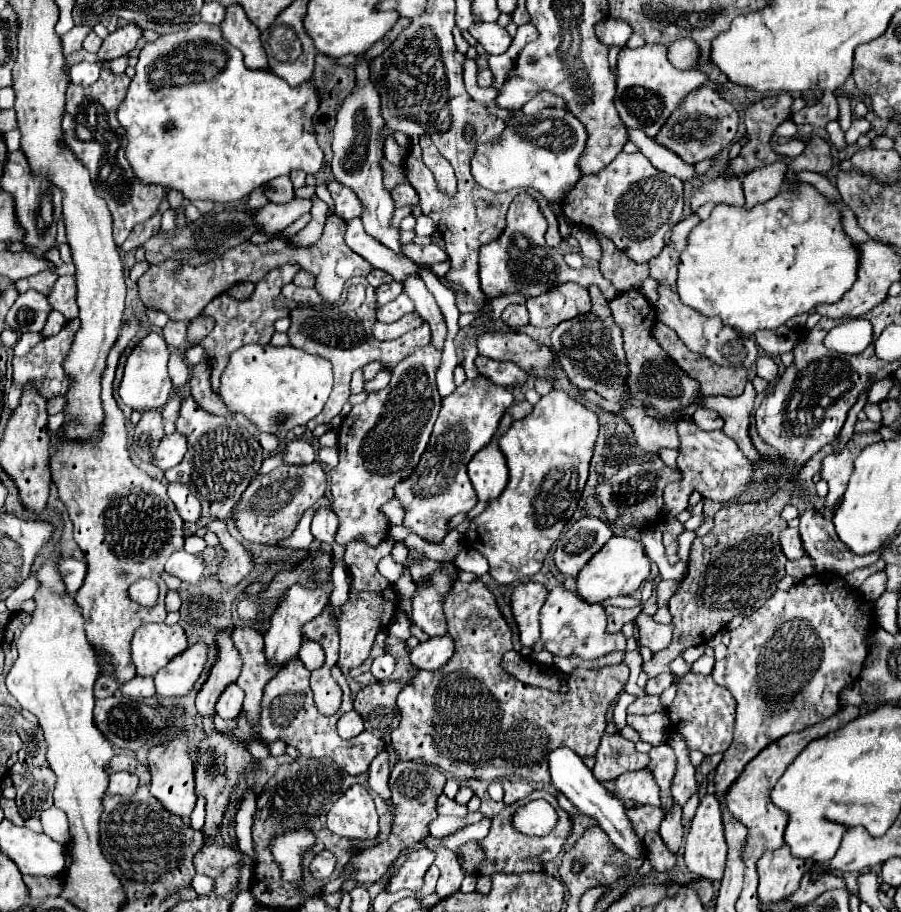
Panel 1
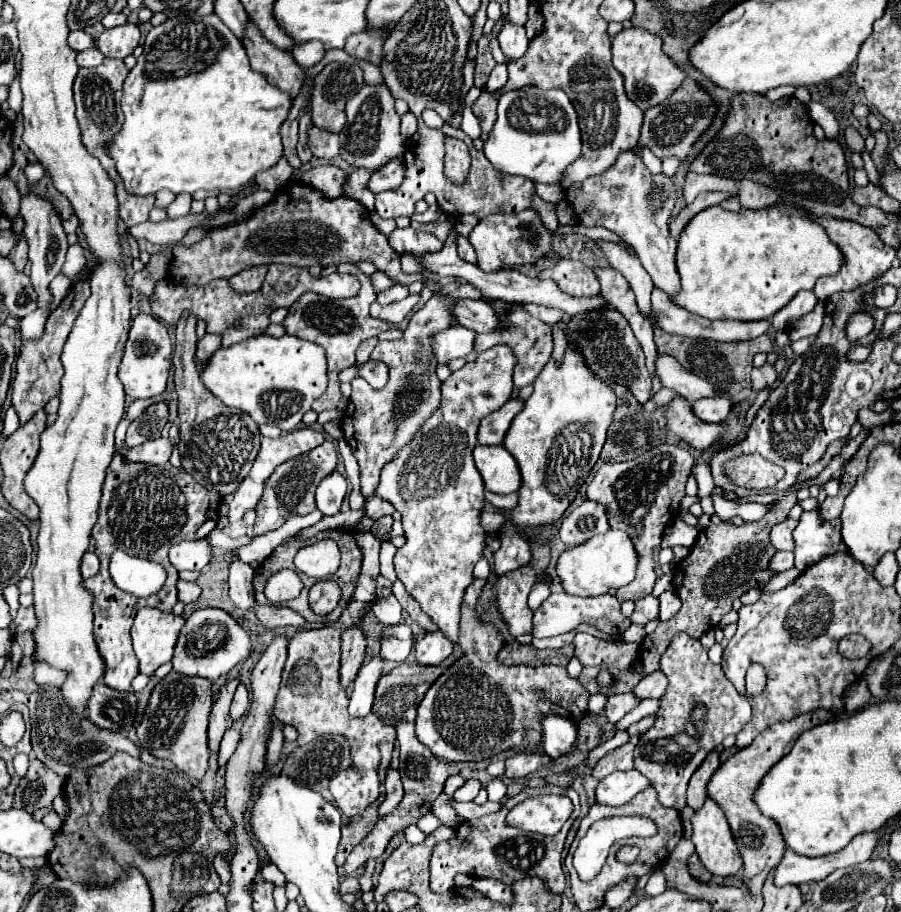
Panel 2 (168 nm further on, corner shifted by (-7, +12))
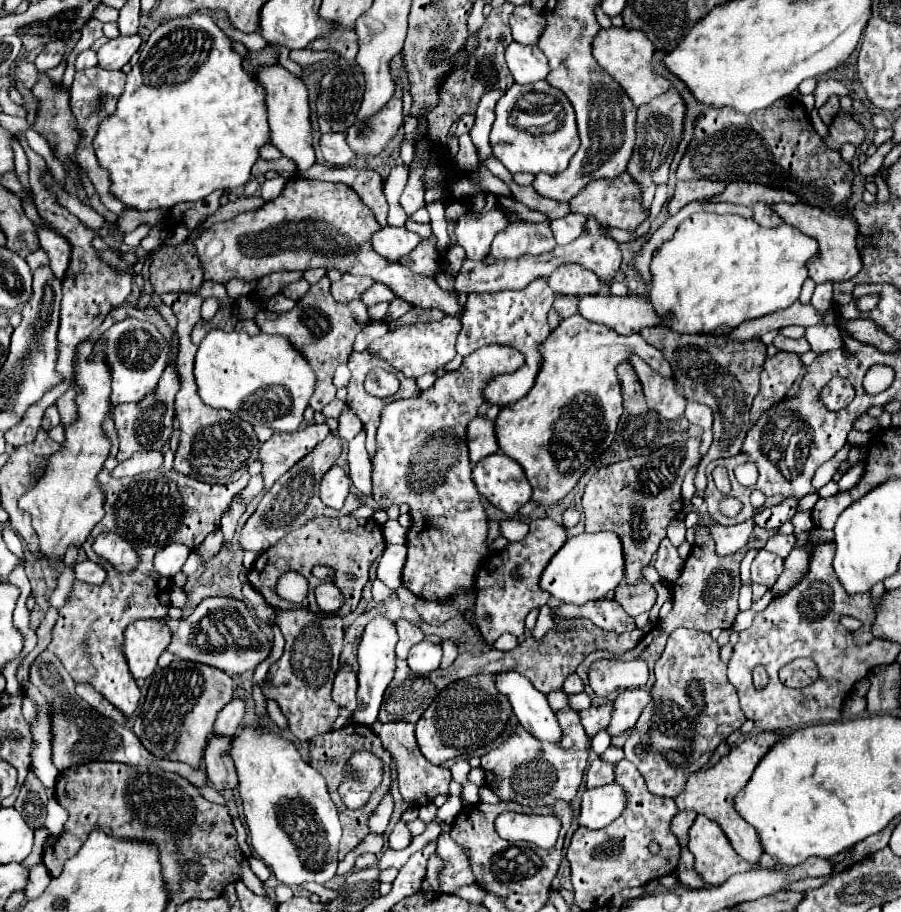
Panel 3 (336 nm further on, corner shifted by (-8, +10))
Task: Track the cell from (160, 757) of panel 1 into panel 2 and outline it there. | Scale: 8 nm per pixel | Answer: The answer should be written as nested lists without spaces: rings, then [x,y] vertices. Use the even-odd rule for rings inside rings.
[[[170,671],[152,689],[144,717],[140,725],[136,727],[138,745],[144,751],[160,759],[160,745],[170,745],[168,757],[164,759],[170,759],[172,763],[176,763],[178,769],[182,769],[186,775],[192,775],[196,781],[200,781],[208,769],[210,749],[208,749],[206,729],[208,729],[208,715],[214,703],[212,687],[214,687],[214,681],[210,679],[188,677],[188,675]]]

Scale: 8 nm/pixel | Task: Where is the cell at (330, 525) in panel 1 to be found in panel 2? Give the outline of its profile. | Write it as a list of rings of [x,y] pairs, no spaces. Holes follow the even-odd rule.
[[[332,471],[316,489],[316,505],[324,515],[336,515],[344,501],[348,481],[338,471]]]

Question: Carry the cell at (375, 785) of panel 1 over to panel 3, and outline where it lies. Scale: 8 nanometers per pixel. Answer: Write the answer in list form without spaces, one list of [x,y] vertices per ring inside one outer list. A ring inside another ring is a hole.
[[[387,793],[369,819],[371,833],[385,833],[387,823],[391,819],[391,813],[393,813],[393,797],[391,797],[391,793]]]

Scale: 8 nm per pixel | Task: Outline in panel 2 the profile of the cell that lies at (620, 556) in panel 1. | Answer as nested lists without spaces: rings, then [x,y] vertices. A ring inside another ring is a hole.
[[[610,529],[608,533],[604,533],[604,537],[592,537],[592,541],[586,541],[584,545],[574,545],[562,551],[556,563],[556,573],[562,581],[562,589],[568,595],[596,597],[608,593],[610,589],[628,585],[636,575],[636,565],[638,555],[632,547],[630,537],[624,531]]]

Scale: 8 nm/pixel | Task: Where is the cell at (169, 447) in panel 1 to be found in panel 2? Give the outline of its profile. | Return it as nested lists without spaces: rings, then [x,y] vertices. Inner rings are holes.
[[[158,437],[152,441],[146,441],[138,447],[128,449],[128,453],[124,455],[126,461],[130,463],[148,463],[148,465],[166,465],[170,459],[170,451],[172,451],[172,441]]]

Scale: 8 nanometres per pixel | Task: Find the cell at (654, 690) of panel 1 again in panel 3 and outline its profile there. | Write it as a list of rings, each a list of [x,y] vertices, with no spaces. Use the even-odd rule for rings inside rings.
[[[629,689],[629,691],[621,691],[619,697],[615,699],[615,713],[613,719],[607,727],[609,735],[615,737],[619,733],[623,733],[625,729],[633,727],[641,715],[641,711],[651,703],[651,693],[645,689]]]

